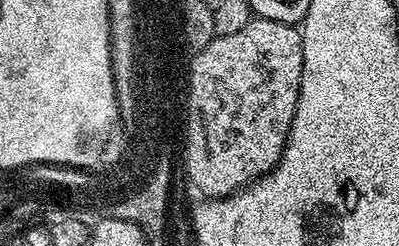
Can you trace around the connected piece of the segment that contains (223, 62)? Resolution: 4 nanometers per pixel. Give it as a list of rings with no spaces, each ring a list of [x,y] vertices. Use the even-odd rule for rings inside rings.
[[[253,16],[245,27],[239,32],[234,32],[229,36],[213,36],[204,43],[201,51],[197,53],[198,60],[192,65],[190,70],[192,75],[192,89],[185,92],[183,99],[183,126],[185,122],[185,151],[181,158],[185,161],[185,174],[193,181],[193,186],[197,190],[202,190],[206,199],[227,198],[243,186],[268,174],[276,166],[281,158],[281,153],[285,147],[285,142],[289,138],[289,129],[293,123],[293,117],[297,111],[297,101],[301,95],[301,77],[303,76],[303,40],[301,32],[297,26],[283,24],[279,20],[267,20]]]

